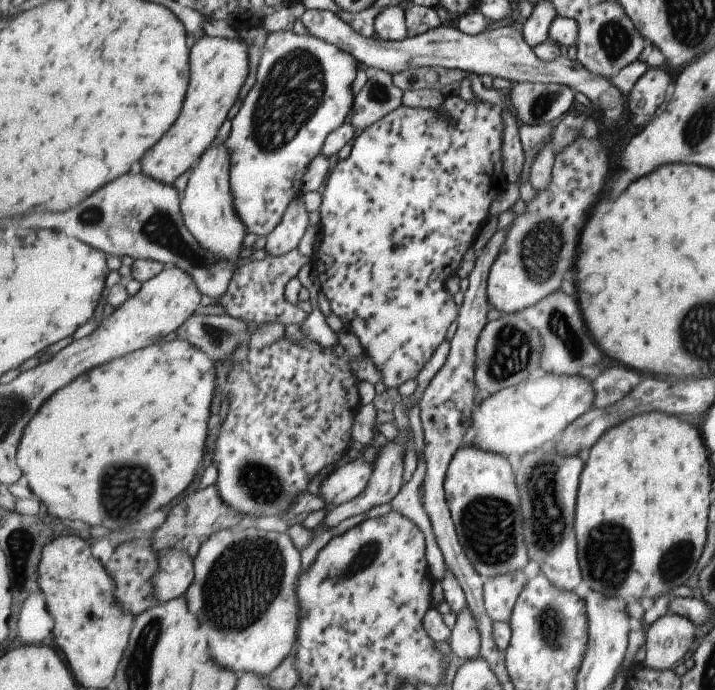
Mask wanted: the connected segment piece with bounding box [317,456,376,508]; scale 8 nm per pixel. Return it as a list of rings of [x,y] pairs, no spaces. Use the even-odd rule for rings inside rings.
[[[361,457],[345,460],[344,465],[328,473],[320,484],[320,498],[326,508],[336,507],[357,498],[369,482],[375,460],[365,462]]]

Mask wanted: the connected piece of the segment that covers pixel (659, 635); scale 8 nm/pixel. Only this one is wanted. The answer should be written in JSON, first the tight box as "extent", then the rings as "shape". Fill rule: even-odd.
{"extent":[644,613,693,669],"shape":[[[667,613],[665,616],[656,620],[649,628],[646,636],[646,657],[644,665],[652,669],[669,669],[674,668],[675,662],[679,662],[693,646],[693,621],[684,616],[676,615],[675,613]]]}

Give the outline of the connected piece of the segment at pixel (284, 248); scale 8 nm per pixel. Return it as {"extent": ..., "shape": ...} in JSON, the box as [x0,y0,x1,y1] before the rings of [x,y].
{"extent":[265,194,309,256],"shape":[[[301,194],[289,205],[280,225],[268,236],[265,246],[267,256],[281,256],[297,248],[309,225],[309,211]]]}

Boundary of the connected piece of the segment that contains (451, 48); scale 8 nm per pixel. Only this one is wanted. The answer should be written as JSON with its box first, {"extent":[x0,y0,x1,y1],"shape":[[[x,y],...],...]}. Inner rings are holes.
{"extent":[301,9,627,116],"shape":[[[307,9],[302,14],[301,21],[309,34],[330,42],[341,50],[349,51],[367,67],[375,67],[392,75],[417,67],[445,67],[459,68],[478,76],[503,77],[516,83],[561,83],[574,88],[575,92],[583,93],[604,114],[616,116],[617,113],[626,111],[627,98],[611,79],[592,73],[579,61],[568,58],[566,54],[552,61],[539,58],[522,33],[521,22],[507,25],[495,32],[487,31],[485,34],[471,36],[463,34],[453,26],[438,26],[415,38],[407,37],[402,41],[383,39],[377,41],[375,38],[363,36],[344,18],[329,10]]]}

